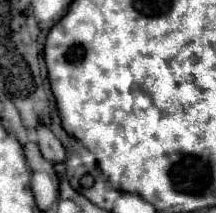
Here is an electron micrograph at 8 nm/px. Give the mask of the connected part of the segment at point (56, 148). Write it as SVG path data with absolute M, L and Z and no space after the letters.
M38 126L38 130L36 130L36 144L40 146L42 156L46 160L50 160L52 164L62 164L66 160L66 152L64 152L60 140L46 126Z

